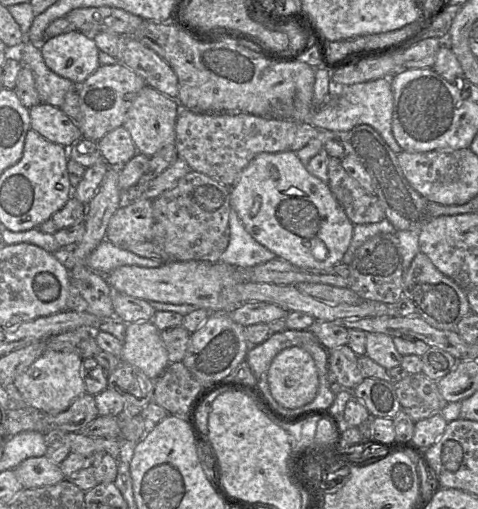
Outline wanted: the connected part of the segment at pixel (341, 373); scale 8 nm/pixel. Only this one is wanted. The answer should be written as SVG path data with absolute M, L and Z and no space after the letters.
M347 345L330 351L328 362L331 377L346 390L352 391L364 379L358 367L358 357Z

